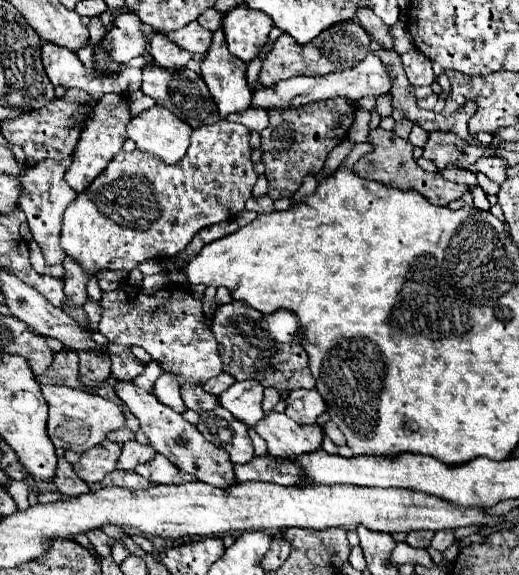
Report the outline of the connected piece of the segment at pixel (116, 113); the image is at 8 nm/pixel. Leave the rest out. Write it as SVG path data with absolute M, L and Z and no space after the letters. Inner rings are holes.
M108 93L96 103L96 107L92 111L92 121L88 121L86 129L82 131L76 151L72 155L72 165L66 173L66 181L76 193L84 191L86 185L90 185L94 181L94 177L106 169L106 165L114 159L114 155L118 151L122 151L124 141L128 139L128 135L126 135L128 121L130 121L130 107L128 107L128 99L124 95Z

